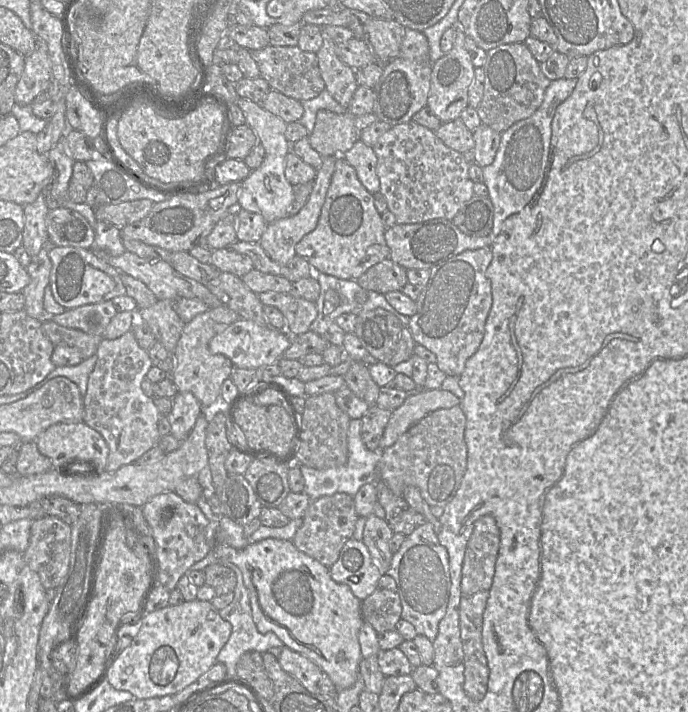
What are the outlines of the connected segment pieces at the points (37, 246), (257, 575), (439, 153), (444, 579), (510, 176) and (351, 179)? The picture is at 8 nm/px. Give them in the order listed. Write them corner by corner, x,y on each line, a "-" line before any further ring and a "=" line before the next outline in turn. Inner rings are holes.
48,187
37,199
25,206
23,246
31,257
35,257
49,243
46,216
48,214
=
267,538
243,549
216,543
212,551
218,560
227,560
241,570
249,592
252,617
260,633
275,633
284,646
318,665
328,675
337,693
356,683
363,659
358,636
364,619
361,612
362,601
354,596
348,585
335,582
328,567
298,550
292,540
=
412,120
392,126
379,137
372,148
377,157
380,192
385,197
387,208
394,214
397,224
416,224
433,219
452,220
462,205
474,195
474,182
468,176
469,165
463,155
446,146
434,131
=
430,522
417,526
393,554
386,572
395,581
402,606
401,618
411,623
418,634
433,642
444,617
451,593
448,552
442,546
=
564,77
552,80
546,88
539,108
530,117
514,123
501,133
500,144
493,162
482,167
484,183
494,208
493,227
490,233
493,241
499,235
504,221
520,212
540,187
549,155
551,122
555,110
572,93
576,82
575,78
=
336,157
335,170
316,228
297,243
295,250
296,255
305,258
317,272
344,280
357,280
370,267
390,257
385,227
375,207
373,195
362,185
355,169
344,158

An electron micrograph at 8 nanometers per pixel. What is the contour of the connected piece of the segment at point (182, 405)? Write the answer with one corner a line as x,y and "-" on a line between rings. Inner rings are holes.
178,392
172,398
172,410
168,414
171,434
184,441
192,431
198,417
203,414
203,407
190,392

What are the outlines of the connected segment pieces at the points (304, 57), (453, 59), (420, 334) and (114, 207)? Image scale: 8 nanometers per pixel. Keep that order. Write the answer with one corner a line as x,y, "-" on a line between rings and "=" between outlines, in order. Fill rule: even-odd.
268,45
263,49
250,50
250,55
258,65
260,77
269,84
270,89
287,97
303,102
317,97
325,89
315,53
303,51
298,46
=
459,25
454,27
456,27
456,31
452,49
432,65
427,101
427,107
439,118
441,123
459,119
461,112
468,107
468,91
474,79
475,67
469,51
464,46
466,34
=
487,246
466,250
447,262
431,268
429,281
415,301
417,311
409,318
408,328
417,344
436,355
438,368
448,376
460,376
463,373
468,359
478,350
483,340
486,321
492,306
491,282
486,276
492,258
492,249
=
139,199
118,204
101,205
95,209
97,221
108,222
118,229
143,219
152,209
153,202

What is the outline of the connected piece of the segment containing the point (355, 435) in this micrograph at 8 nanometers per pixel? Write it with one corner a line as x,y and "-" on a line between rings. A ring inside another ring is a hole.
351,419
348,427
348,460
343,466
318,470
299,465
303,479
303,492
314,501
320,497
333,495
335,493
346,493
355,496
358,490
367,483
376,485
378,479
378,463
380,461
381,451
370,451
364,444
361,436
362,421
361,419

